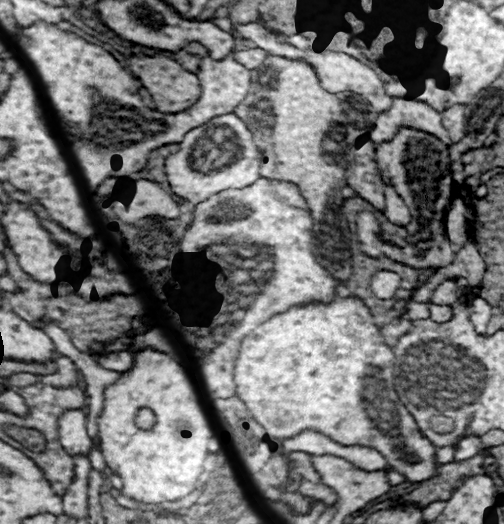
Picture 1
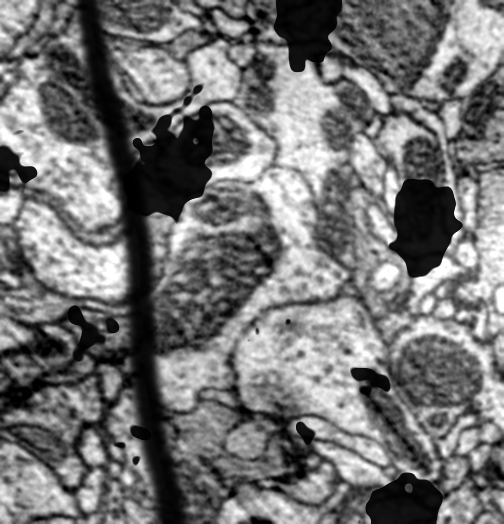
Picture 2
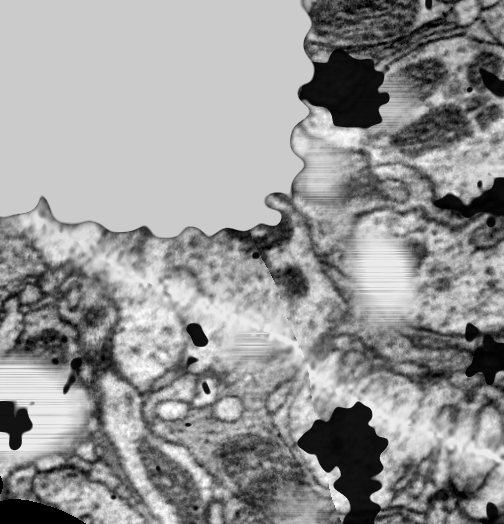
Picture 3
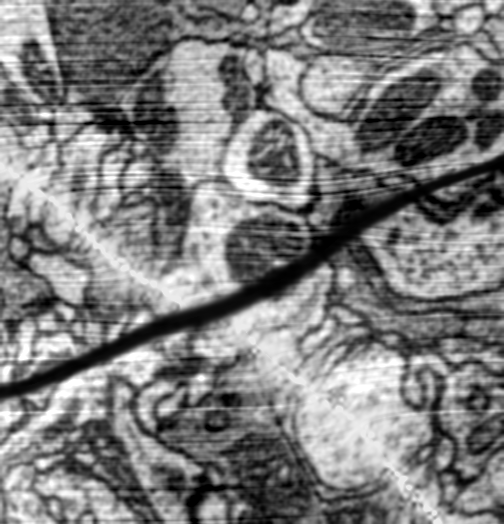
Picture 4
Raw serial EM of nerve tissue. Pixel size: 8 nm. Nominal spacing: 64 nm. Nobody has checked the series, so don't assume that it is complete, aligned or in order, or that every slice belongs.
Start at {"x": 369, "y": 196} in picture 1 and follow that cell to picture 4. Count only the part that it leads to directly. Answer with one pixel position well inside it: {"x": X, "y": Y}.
{"x": 139, "y": 170}

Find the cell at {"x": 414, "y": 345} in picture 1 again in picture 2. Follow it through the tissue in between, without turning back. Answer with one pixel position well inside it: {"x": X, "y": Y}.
{"x": 471, "y": 376}

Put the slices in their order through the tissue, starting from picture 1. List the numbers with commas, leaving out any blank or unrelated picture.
1, 2, 4, 3

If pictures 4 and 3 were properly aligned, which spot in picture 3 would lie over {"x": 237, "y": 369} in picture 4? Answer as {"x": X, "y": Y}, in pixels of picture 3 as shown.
{"x": 237, "y": 378}

